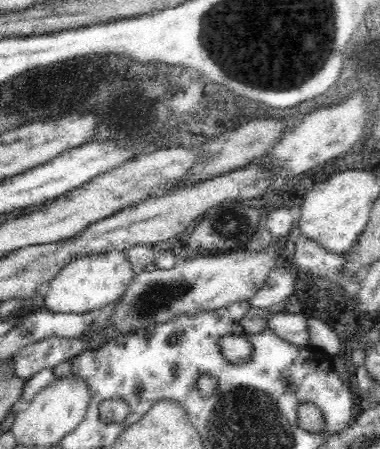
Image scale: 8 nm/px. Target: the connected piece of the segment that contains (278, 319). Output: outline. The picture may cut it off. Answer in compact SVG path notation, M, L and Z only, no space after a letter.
M274 313L267 324L267 337L269 337L269 330L271 330L271 334L276 333L282 340L296 346L309 348L311 345L310 335L308 334L308 317L302 316L302 314Z

